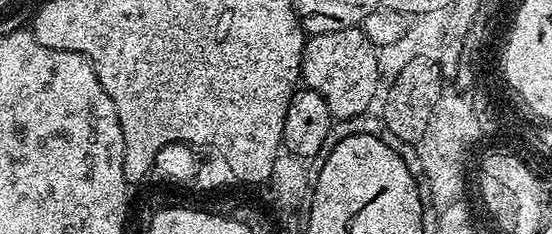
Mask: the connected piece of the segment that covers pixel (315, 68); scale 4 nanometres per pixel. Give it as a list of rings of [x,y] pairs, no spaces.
[[[360,27],[313,35],[304,46],[304,60],[300,66],[303,86],[309,91],[317,91],[330,105],[333,120],[347,121],[361,118],[367,112],[364,110],[375,101],[376,86],[380,83],[380,59],[376,54],[377,48]]]

